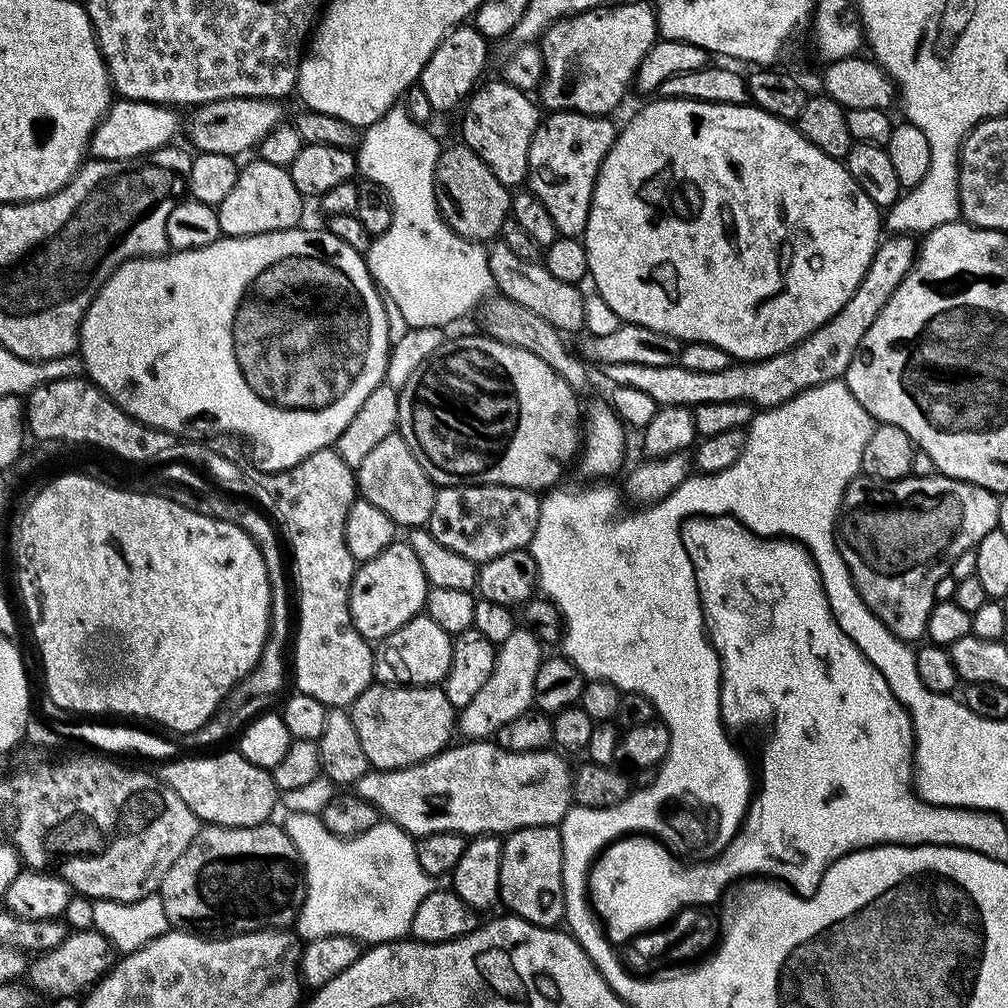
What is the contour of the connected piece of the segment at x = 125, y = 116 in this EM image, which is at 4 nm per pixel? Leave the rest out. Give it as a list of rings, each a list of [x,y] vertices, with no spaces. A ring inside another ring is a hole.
[[[113,99],[108,112],[98,122],[88,152],[97,160],[129,160],[150,154],[173,143],[176,131],[181,131],[182,120],[175,116],[171,107],[151,104],[145,100]]]

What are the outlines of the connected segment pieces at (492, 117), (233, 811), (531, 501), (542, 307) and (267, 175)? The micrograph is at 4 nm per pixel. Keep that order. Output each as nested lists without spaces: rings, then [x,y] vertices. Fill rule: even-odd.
[[[497,82],[485,88],[477,87],[463,105],[463,112],[464,121],[460,124],[460,132],[464,135],[461,136],[464,145],[474,150],[474,154],[478,154],[478,158],[490,166],[490,174],[494,174],[494,178],[498,178],[498,182],[505,184],[509,190],[523,185],[528,178],[530,142],[542,119],[537,101],[529,93]]]
[[[238,750],[220,752],[217,756],[208,755],[212,754],[181,755],[176,758],[180,760],[172,760],[169,764],[162,765],[158,778],[166,787],[174,790],[174,794],[178,794],[178,798],[182,798],[182,802],[186,802],[186,806],[190,806],[190,810],[205,825],[221,824],[227,828],[249,828],[269,823],[273,819],[272,811],[275,810],[278,799],[271,771],[254,766],[254,762],[246,762],[246,758],[242,758]]]
[[[466,484],[444,486],[434,498],[434,510],[426,525],[428,532],[442,546],[470,558],[477,566],[485,564],[498,554],[510,554],[510,550],[528,548],[538,526],[541,497],[521,488],[497,484]]]
[[[502,242],[493,243],[488,248],[488,265],[496,283],[495,291],[499,295],[508,296],[518,302],[518,306],[534,310],[534,314],[546,318],[546,322],[560,329],[561,333],[569,334],[584,328],[585,293],[577,285],[554,278],[554,274],[550,274],[543,263],[518,258],[518,254],[514,254],[514,250]]]
[[[256,158],[253,164],[244,164],[238,174],[238,182],[234,182],[234,190],[229,196],[222,198],[216,208],[218,226],[225,237],[257,236],[267,232],[284,232],[287,228],[297,227],[301,223],[300,215],[304,212],[305,197],[300,195],[298,186],[294,186],[289,169],[282,166],[270,166],[270,162]]]

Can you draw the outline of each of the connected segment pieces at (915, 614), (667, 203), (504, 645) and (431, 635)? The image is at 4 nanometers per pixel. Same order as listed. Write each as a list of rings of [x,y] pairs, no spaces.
[[[935,474],[928,477],[918,477],[915,475],[907,476],[904,480],[877,480],[871,476],[861,475],[859,478],[851,480],[848,488],[844,491],[844,497],[840,503],[840,513],[836,515],[836,545],[842,554],[842,562],[846,562],[846,566],[852,575],[852,584],[858,590],[858,594],[862,598],[862,602],[866,602],[866,606],[871,612],[877,616],[884,625],[890,629],[893,634],[905,642],[920,642],[925,639],[928,630],[928,619],[930,618],[930,610],[938,603],[934,594],[934,586],[938,586],[938,581],[942,577],[951,573],[954,562],[958,562],[961,554],[966,554],[966,550],[975,548],[982,542],[982,538],[986,538],[986,534],[997,531],[1000,522],[1000,496],[995,492],[986,490],[982,486],[974,486],[970,482],[962,482],[955,480],[949,476],[941,476]]]
[[[653,100],[656,101],[646,105],[625,128],[617,131],[614,146],[598,170],[590,218],[582,237],[586,246],[588,274],[591,283],[596,283],[595,295],[601,296],[621,321],[670,334],[681,342],[706,342],[710,346],[718,346],[718,350],[726,350],[726,354],[736,362],[761,360],[800,344],[827,320],[834,318],[834,314],[850,302],[854,290],[858,290],[858,282],[862,282],[882,239],[881,209],[870,202],[866,190],[854,182],[847,163],[830,158],[830,154],[822,154],[814,142],[799,132],[795,123],[779,120],[751,103]]]
[[[517,626],[514,634],[506,638],[496,649],[494,670],[490,679],[478,690],[478,695],[470,701],[470,706],[459,709],[458,732],[465,741],[488,740],[495,737],[506,722],[518,718],[518,714],[529,711],[533,707],[534,678],[538,678],[538,666],[542,659],[542,645],[534,632],[529,632],[523,626]]]
[[[428,615],[415,616],[410,622],[406,622],[394,634],[390,634],[384,640],[379,641],[374,648],[374,676],[381,684],[393,686],[436,686],[448,677],[450,670],[450,658],[452,657],[453,637],[448,635],[438,622],[434,622]]]

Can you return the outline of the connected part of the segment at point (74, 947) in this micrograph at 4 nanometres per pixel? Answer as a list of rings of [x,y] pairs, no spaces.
[[[85,926],[81,932],[76,930],[69,931],[68,937],[62,942],[62,946],[57,946],[55,950],[49,952],[39,953],[36,959],[33,959],[28,965],[26,973],[26,980],[29,980],[31,991],[39,994],[41,992],[44,996],[74,996],[78,992],[79,994],[85,993],[114,963],[114,949],[111,942],[101,934],[97,932],[95,928],[91,926]]]

